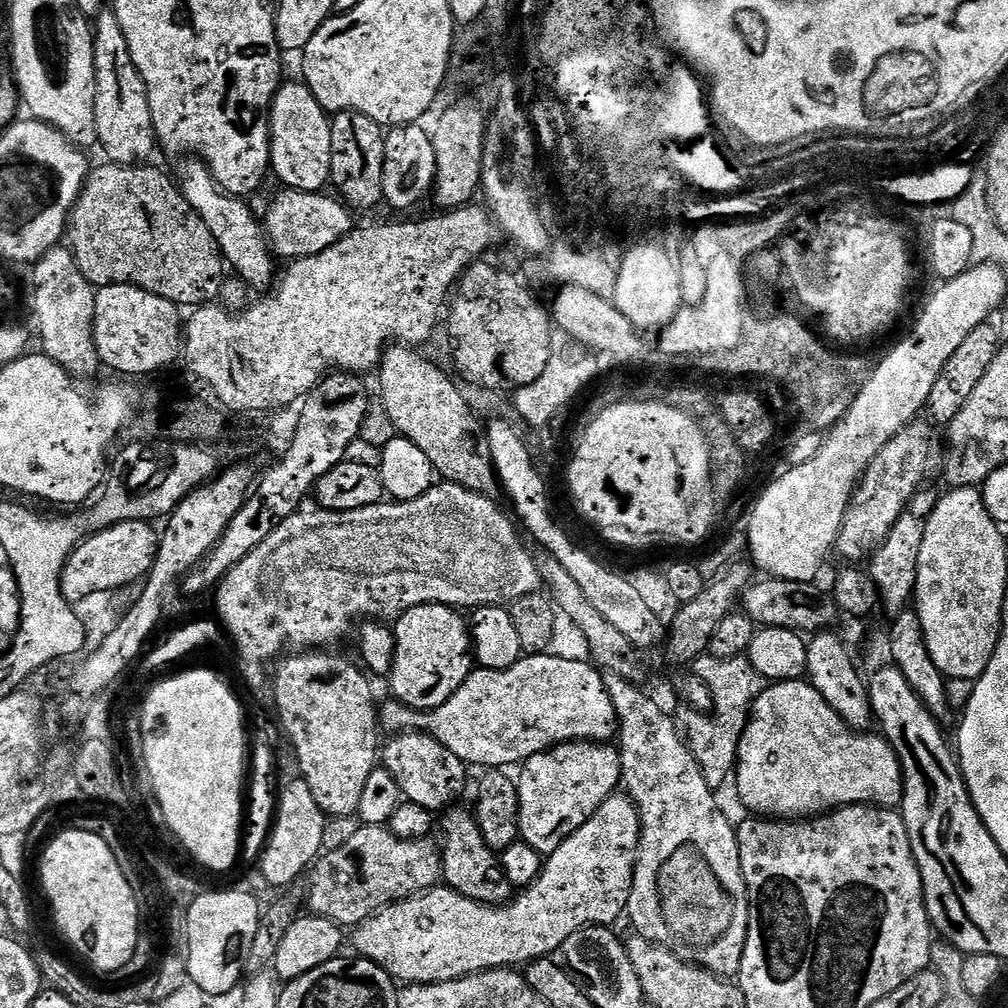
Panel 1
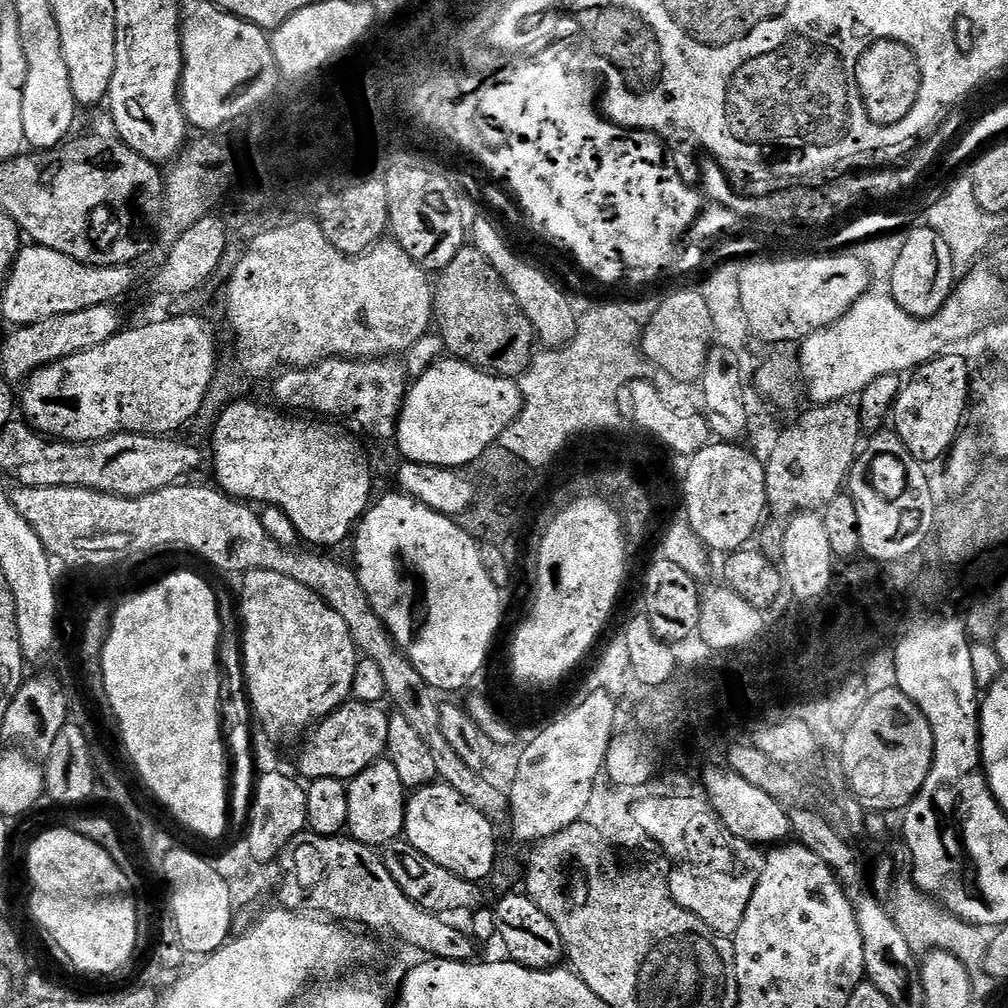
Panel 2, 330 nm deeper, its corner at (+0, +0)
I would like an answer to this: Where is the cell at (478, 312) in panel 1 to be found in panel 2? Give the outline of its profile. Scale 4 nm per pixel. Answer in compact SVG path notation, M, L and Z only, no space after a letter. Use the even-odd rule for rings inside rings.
M465 246L450 262L450 266L440 269L434 280L434 324L440 327L440 336L449 348L451 355L458 360L465 360L484 372L494 376L519 378L528 371L533 359L532 347L537 347L538 337L532 329L530 318L518 306L514 294L506 282L494 270L494 266L474 246Z

